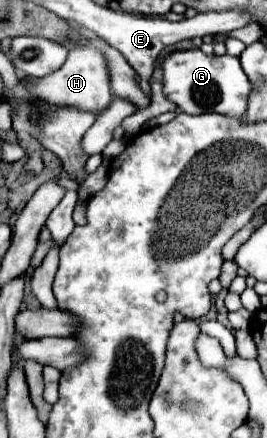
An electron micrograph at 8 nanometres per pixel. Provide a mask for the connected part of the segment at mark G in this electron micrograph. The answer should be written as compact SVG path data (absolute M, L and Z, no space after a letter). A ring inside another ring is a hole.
M176 50L162 60L164 72L164 94L172 100L184 114L204 114L216 112L232 118L240 118L246 112L246 102L250 94L250 82L246 80L240 60L234 56L204 54L202 50Z

